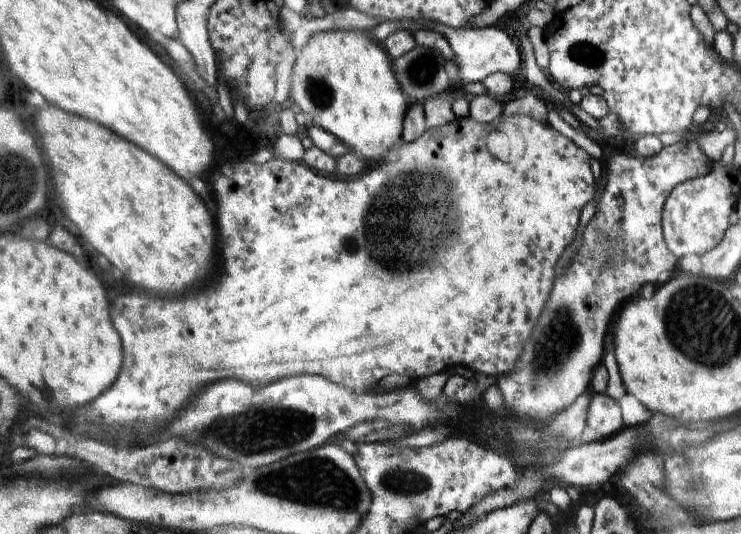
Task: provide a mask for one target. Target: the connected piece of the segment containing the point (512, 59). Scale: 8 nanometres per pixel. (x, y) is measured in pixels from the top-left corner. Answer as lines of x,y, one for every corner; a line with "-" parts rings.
430,23
429,28
448,40
449,46
452,47
454,56
456,56
454,62
459,66
458,70
461,75
459,80
464,82
463,85
485,81
489,75
498,72
511,76
512,72
518,70
518,66
522,62
521,50
516,48
517,44
514,44
510,40
510,36
504,34
495,25
453,30
437,23

